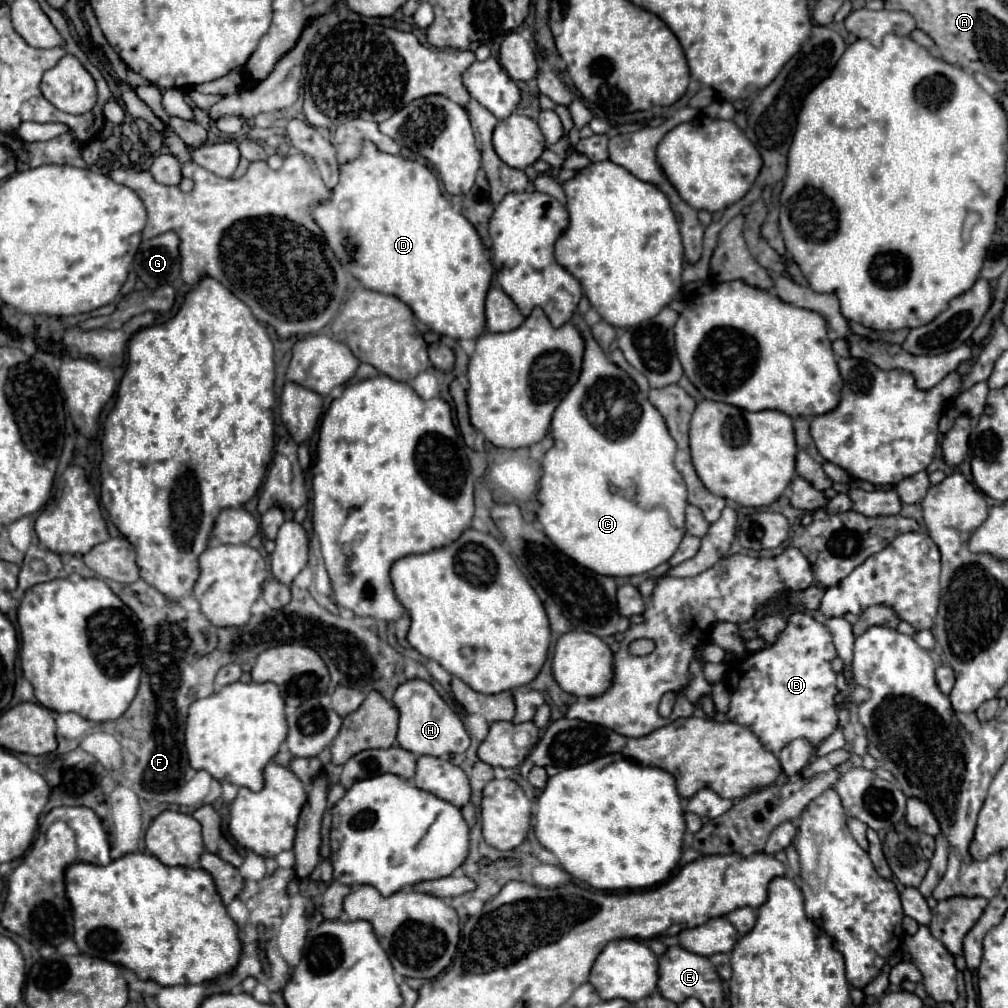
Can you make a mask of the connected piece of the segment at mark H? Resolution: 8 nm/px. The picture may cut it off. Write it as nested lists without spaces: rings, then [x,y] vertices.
[[[419,678],[403,682],[391,700],[399,710],[399,734],[397,742],[411,750],[417,756],[443,756],[443,754],[461,754],[469,748],[471,738],[461,722],[461,718],[445,704],[445,700],[437,694],[437,690]]]

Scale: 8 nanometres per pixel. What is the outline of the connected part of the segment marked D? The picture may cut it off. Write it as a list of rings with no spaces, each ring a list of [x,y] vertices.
[[[363,142],[361,152],[353,162],[339,164],[339,182],[331,190],[329,200],[323,200],[315,206],[313,220],[323,230],[325,242],[333,250],[333,254],[339,258],[341,266],[347,272],[351,272],[365,288],[375,290],[375,292],[383,292],[383,294],[391,294],[391,296],[397,296],[399,300],[407,302],[407,306],[411,306],[417,320],[423,322],[427,328],[431,328],[437,334],[463,340],[463,338],[477,338],[483,332],[483,328],[485,328],[485,294],[487,294],[489,284],[491,284],[493,266],[491,266],[489,258],[485,256],[485,250],[483,250],[483,244],[481,244],[481,238],[479,238],[477,230],[471,226],[471,222],[461,212],[453,210],[453,206],[447,202],[447,198],[443,196],[443,192],[439,188],[439,182],[437,182],[437,178],[435,178],[435,174],[431,172],[429,166],[425,166],[421,162],[415,162],[415,160],[409,160],[405,156],[393,156],[393,154],[381,152],[373,142]]]

